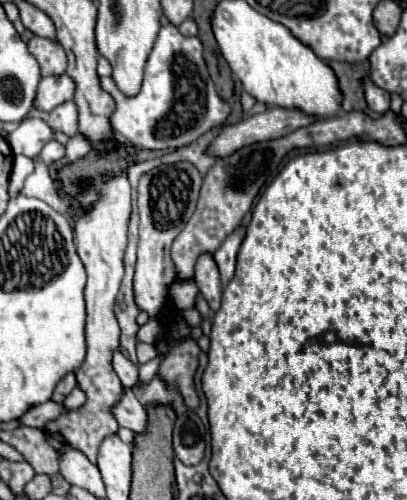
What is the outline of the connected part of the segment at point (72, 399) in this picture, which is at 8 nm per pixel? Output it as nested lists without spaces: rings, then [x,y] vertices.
[[[79,386],[61,402],[63,404],[63,410],[77,410],[81,404],[83,404],[83,390],[79,390]]]

